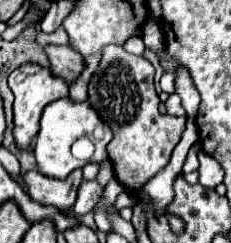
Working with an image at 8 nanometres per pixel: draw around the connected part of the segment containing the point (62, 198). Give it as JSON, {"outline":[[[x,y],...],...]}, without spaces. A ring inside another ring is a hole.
{"outline":[[[30,170],[24,174],[24,180],[28,184],[32,200],[44,206],[70,208],[76,202],[76,192],[82,180],[82,170],[74,170],[66,180],[56,180],[56,178],[44,176],[38,170]]]}

